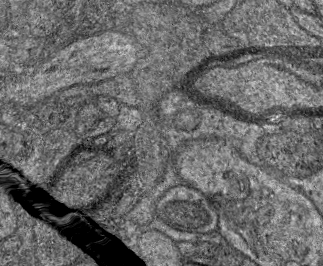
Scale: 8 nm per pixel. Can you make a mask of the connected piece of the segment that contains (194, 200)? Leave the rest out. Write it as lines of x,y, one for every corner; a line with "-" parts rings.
181,183
168,189
157,201
155,218
172,229
190,233
217,231
218,217
207,197

